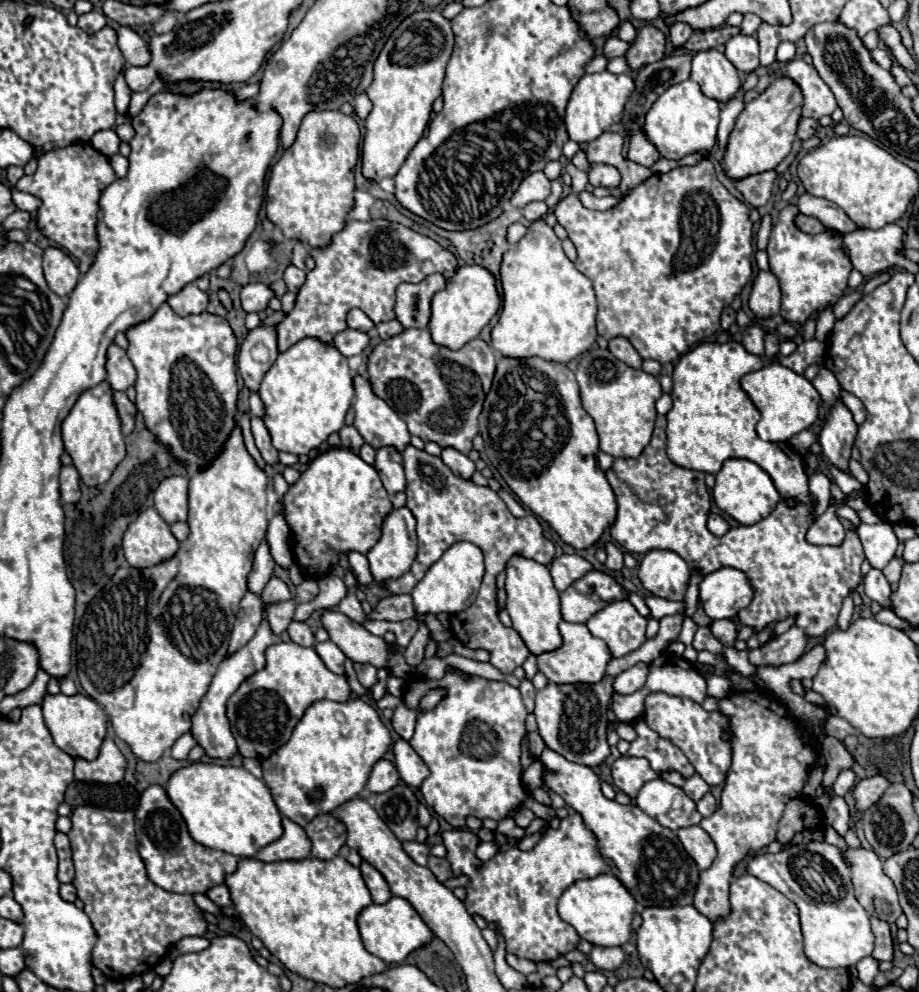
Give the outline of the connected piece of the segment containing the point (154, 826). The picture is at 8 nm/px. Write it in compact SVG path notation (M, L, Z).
M149 786L143 792L139 808L135 812L135 824L139 854L145 862L147 874L163 890L179 894L205 894L207 888L211 888L211 884L223 884L225 876L235 872L237 868L237 856L205 848L191 838L183 816L177 812L171 800L167 800L165 788L161 786Z

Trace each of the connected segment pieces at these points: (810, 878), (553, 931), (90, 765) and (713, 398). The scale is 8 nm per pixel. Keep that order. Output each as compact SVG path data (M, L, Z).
M813 840L777 854L757 854L749 860L747 870L785 894L799 908L805 954L813 964L821 968L851 968L861 958L871 956L875 936L869 914L853 894L851 872L837 846Z
M579 812L563 818L557 830L547 828L533 850L523 852L519 848L511 848L497 852L489 862L475 858L475 846L479 844L475 832L449 830L443 832L441 838L447 848L447 860L451 862L453 874L467 874L471 878L469 886L465 888L467 912L499 924L505 934L507 952L531 962L551 962L557 956L577 948L581 940L577 930L563 922L557 914L559 896L577 880L595 878L609 872L609 866L597 850L597 836L585 826Z
M105 738L95 760L83 760L79 756L75 758L75 780L117 784L123 780L125 766L125 756L117 748L117 744L111 738Z
M701 342L679 358L673 370L673 408L667 412L667 454L683 468L717 474L727 458L747 458L759 464L775 482L787 506L817 504L809 490L803 458L785 442L763 442L755 432L761 414L741 388L741 376L773 360L749 354L741 342Z

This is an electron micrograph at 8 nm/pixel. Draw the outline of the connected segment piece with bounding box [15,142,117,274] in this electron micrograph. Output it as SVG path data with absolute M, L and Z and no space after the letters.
M77 142L65 148L55 148L45 152L37 162L37 172L33 176L23 176L15 188L19 192L29 192L41 198L41 208L37 210L39 230L63 246L69 254L79 260L79 272L85 274L97 254L97 204L101 192L117 180L109 158L95 150L89 142Z

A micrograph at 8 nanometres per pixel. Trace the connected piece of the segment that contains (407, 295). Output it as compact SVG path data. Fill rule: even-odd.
M431 274L419 284L401 284L397 288L395 314L405 328L427 328L431 316L431 296L445 288L441 274Z

